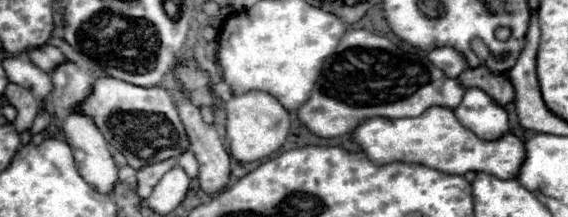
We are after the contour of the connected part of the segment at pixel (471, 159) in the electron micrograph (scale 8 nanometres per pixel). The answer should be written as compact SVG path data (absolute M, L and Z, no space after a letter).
M430 107L426 109L426 113L418 117L402 117L402 119L372 117L356 125L350 137L376 165L386 165L394 161L418 163L450 175L484 171L498 179L514 179L526 155L524 143L512 133L504 135L498 141L482 141L472 131L464 129L458 123L454 111L446 107Z

